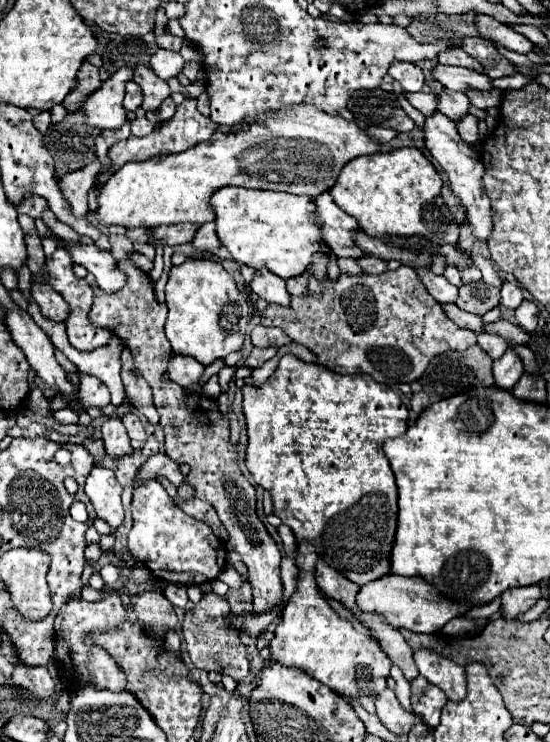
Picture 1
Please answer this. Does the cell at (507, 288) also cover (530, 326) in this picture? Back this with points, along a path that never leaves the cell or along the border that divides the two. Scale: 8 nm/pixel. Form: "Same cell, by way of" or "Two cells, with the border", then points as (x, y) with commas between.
Two cells, with the border (514, 311), (520, 306), (520, 303), (522, 303), (523, 300)

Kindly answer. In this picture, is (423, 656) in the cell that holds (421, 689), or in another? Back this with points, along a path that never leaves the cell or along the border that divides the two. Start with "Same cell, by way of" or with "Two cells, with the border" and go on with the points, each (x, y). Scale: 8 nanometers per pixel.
Two cells, with the border (419, 674), (430, 681), (432, 685), (437, 685), (440, 689), (443, 689), (449, 700)

